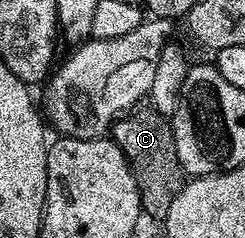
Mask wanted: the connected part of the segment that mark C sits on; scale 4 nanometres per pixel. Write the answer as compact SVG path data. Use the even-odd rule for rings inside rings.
M140 106L119 117L110 129L110 136L132 167L143 215L163 218L166 210L170 210L170 202L178 198L186 183L186 173L178 162L178 150L171 123L155 108Z

